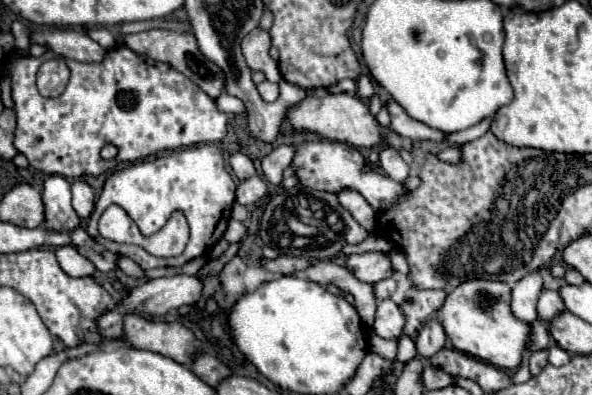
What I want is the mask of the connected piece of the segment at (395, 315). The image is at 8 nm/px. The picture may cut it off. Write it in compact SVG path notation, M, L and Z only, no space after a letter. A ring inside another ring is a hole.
M381 300L375 312L373 332L384 339L397 339L403 333L405 316L393 300Z

